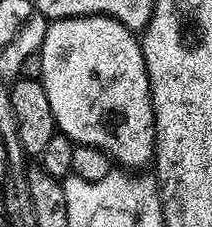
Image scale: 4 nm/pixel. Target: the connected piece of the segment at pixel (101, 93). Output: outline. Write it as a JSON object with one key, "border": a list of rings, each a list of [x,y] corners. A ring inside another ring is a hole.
{"border":[[[65,16],[63,20],[50,20],[47,26],[47,34],[40,49],[43,58],[43,74],[41,77],[44,86],[44,94],[48,94],[48,102],[52,105],[54,126],[73,139],[75,145],[83,144],[98,148],[105,152],[115,165],[126,170],[142,170],[145,164],[149,165],[154,158],[154,111],[152,110],[152,98],[150,97],[150,83],[148,82],[148,70],[144,62],[142,45],[139,37],[131,29],[116,22],[111,16]]]}

